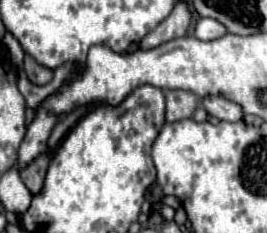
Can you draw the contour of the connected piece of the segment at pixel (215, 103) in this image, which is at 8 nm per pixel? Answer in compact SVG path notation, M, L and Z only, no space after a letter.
M205 96L203 106L211 116L225 120L225 122L243 122L243 116L245 116L239 104L221 96Z

